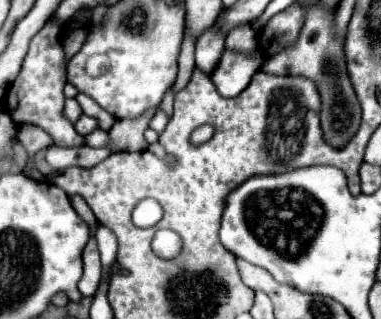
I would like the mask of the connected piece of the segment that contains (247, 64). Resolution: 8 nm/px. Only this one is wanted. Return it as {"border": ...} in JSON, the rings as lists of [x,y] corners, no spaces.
{"border":[[[224,50],[222,60],[210,78],[220,96],[234,98],[248,86],[250,78],[262,66],[262,62],[264,62],[264,54],[260,50],[256,52],[256,56],[234,54]]]}

